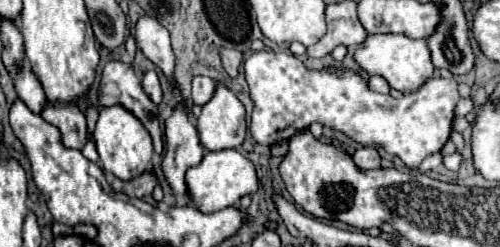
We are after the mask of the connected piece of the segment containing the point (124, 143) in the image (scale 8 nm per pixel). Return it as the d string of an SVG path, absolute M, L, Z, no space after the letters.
M121 105L99 109L99 121L97 121L97 129L93 137L95 137L101 167L107 173L113 173L115 177L127 181L151 169L151 157L153 157L151 137L147 129L141 125L141 121L137 121L137 117L133 117L133 113L129 113L127 109L121 109Z

